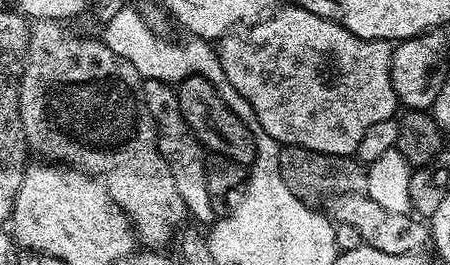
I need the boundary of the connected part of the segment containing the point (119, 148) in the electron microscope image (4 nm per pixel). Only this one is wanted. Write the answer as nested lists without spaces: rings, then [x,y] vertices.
[[[37,21],[32,24],[29,32],[29,47],[25,54],[24,71],[22,73],[21,88],[19,89],[19,113],[22,117],[22,125],[25,130],[28,150],[35,153],[38,151],[40,158],[45,161],[52,161],[57,165],[72,165],[79,171],[85,172],[86,175],[100,177],[105,186],[109,189],[111,196],[128,217],[129,222],[133,225],[136,238],[141,239],[150,248],[160,248],[160,243],[165,243],[173,235],[173,226],[187,219],[187,210],[183,197],[179,195],[179,188],[175,185],[175,177],[171,177],[171,169],[163,157],[163,153],[157,144],[157,126],[149,112],[149,105],[144,99],[142,91],[141,74],[123,57],[111,53],[111,49],[105,46],[100,38],[97,39],[80,39],[77,35],[68,35],[64,31],[62,24],[57,21]]]

